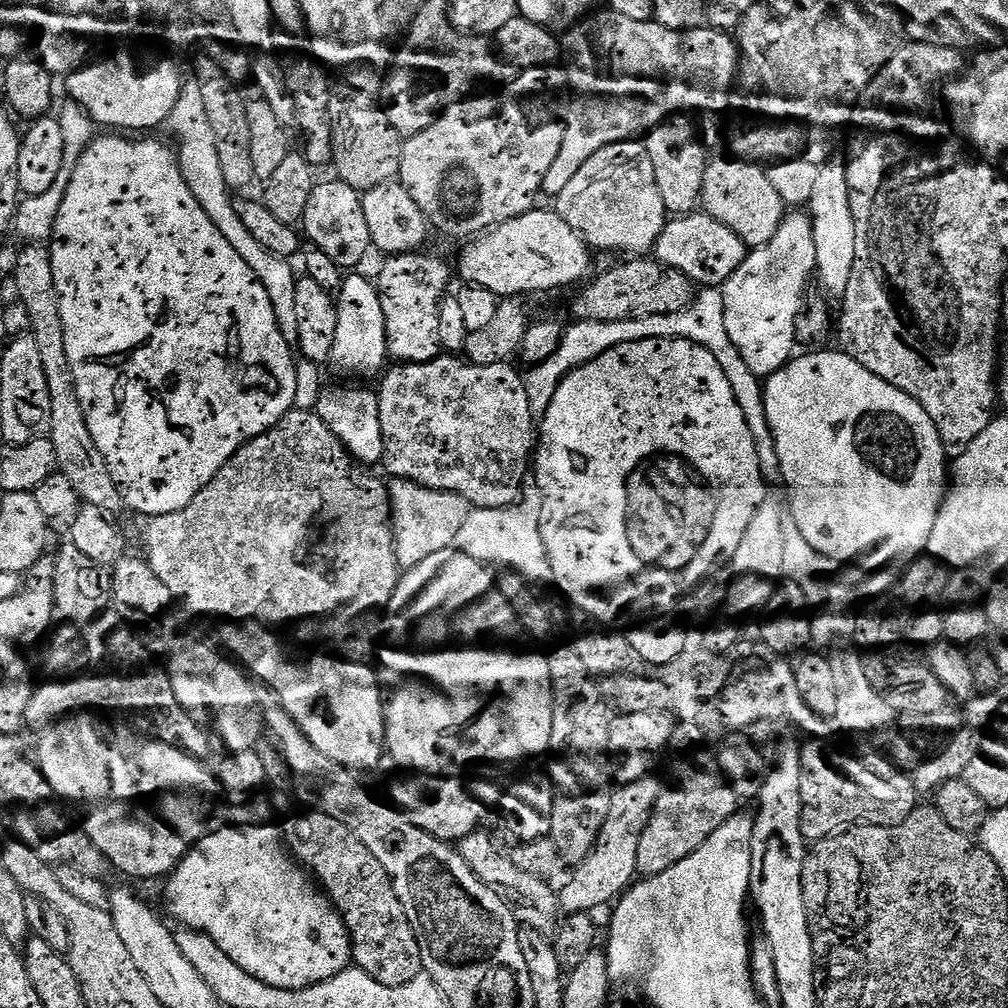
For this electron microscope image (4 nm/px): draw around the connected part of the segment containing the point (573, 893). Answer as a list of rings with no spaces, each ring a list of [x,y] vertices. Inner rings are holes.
[[[656,778],[630,782],[613,791],[610,814],[606,814],[606,822],[593,852],[573,871],[576,873],[573,874],[572,881],[564,889],[559,889],[560,907],[565,913],[595,913],[595,908],[608,903],[611,905],[628,891],[638,876],[638,844],[653,816],[661,791],[662,785]]]

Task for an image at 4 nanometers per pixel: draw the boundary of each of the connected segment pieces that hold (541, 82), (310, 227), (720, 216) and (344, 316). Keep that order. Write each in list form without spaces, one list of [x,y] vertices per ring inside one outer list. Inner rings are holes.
[[[545,66],[542,68],[531,68],[526,70],[515,80],[511,81],[503,89],[505,90],[501,96],[484,96],[488,94],[477,94],[467,100],[460,100],[454,106],[450,106],[436,121],[430,126],[426,126],[426,130],[422,130],[422,134],[414,134],[404,140],[404,158],[400,167],[399,179],[402,181],[408,193],[414,198],[414,202],[421,210],[424,211],[428,218],[429,225],[433,229],[436,228],[444,236],[453,236],[459,242],[467,241],[469,238],[475,238],[490,228],[498,227],[502,222],[518,218],[522,214],[533,211],[537,207],[536,195],[541,195],[544,187],[544,179],[546,174],[550,174],[550,166],[554,166],[554,162],[558,158],[558,152],[562,150],[562,142],[564,141],[564,130],[566,127],[566,104],[564,108],[564,92],[569,91],[568,74],[563,67]]]
[[[331,178],[325,182],[317,183],[310,194],[310,203],[306,205],[306,214],[302,221],[303,235],[318,250],[322,250],[338,266],[345,270],[356,270],[360,263],[367,258],[368,252],[373,251],[370,238],[370,225],[366,222],[366,210],[364,209],[364,197],[354,186],[350,186],[345,180]]]
[[[739,158],[727,159],[709,159],[704,179],[703,211],[722,222],[722,226],[730,226],[730,230],[734,230],[734,234],[738,234],[749,249],[761,248],[778,234],[786,215],[785,202],[774,190],[767,171],[759,163]]]
[[[352,274],[345,279],[335,297],[338,310],[338,334],[334,338],[333,365],[337,364],[344,372],[352,376],[372,376],[383,373],[389,363],[388,343],[386,342],[386,326],[382,314],[380,289],[364,276]]]

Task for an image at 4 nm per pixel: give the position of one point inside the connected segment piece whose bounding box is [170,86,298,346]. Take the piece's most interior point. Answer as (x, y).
(198, 153)

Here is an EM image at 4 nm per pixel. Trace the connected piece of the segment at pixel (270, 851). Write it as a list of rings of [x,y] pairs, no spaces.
[[[271,823],[250,825],[248,828],[229,827],[201,836],[192,845],[192,849],[180,860],[180,865],[167,877],[166,883],[168,885],[164,888],[164,904],[168,907],[169,914],[178,923],[184,924],[180,926],[194,932],[204,932],[210,938],[214,938],[214,942],[218,942],[218,950],[222,950],[222,954],[226,954],[226,958],[230,958],[230,962],[238,962],[238,966],[242,970],[246,970],[246,974],[250,974],[275,988],[300,992],[314,984],[326,982],[338,975],[339,972],[344,972],[349,968],[353,963],[352,935],[346,930],[344,920],[337,914],[336,907],[322,891],[319,883],[314,882],[313,877],[297,863],[292,853],[288,851],[281,829],[272,827]]]

